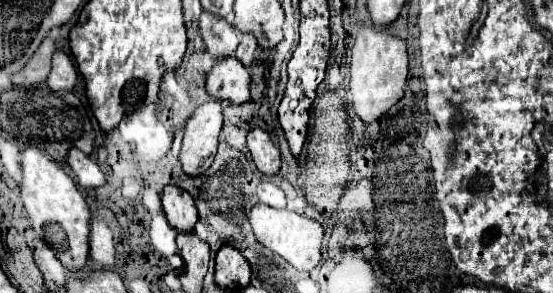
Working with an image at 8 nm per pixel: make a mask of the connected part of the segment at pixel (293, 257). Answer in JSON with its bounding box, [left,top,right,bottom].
[249,204,323,270]

